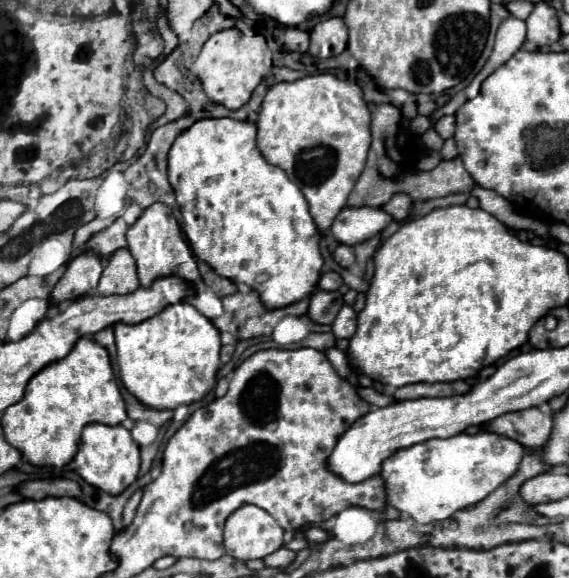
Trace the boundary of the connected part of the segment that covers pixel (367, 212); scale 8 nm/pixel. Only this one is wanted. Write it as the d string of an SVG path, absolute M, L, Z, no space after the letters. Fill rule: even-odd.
M344 207L331 226L330 234L344 245L356 245L382 233L390 223L390 215L384 209L374 207Z

